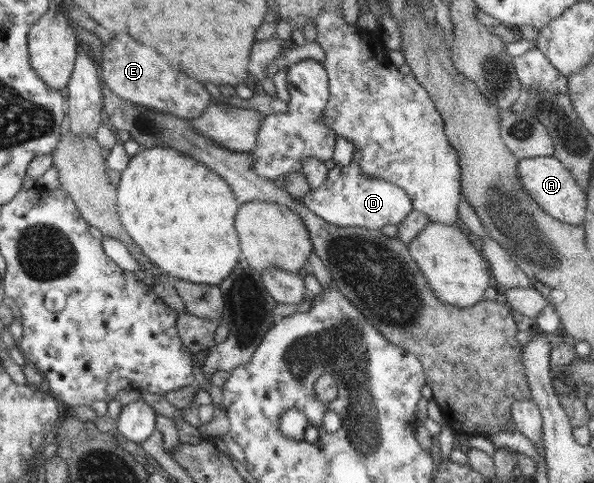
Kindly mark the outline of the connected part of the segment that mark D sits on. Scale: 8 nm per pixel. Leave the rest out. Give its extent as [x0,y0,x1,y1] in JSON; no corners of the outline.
[301,145,414,230]

